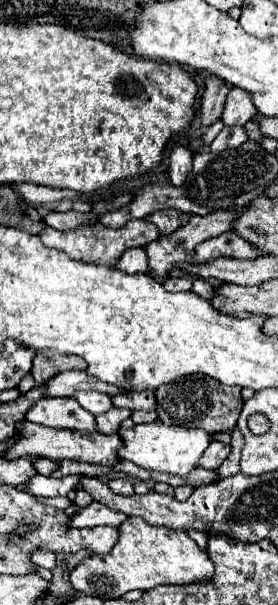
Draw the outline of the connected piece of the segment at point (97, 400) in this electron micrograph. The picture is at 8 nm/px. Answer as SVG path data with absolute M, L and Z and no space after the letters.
M82 392L82 394L74 394L74 398L84 406L84 410L92 412L94 416L96 414L104 414L108 412L114 404L112 404L112 398L108 394L102 394L102 392Z

